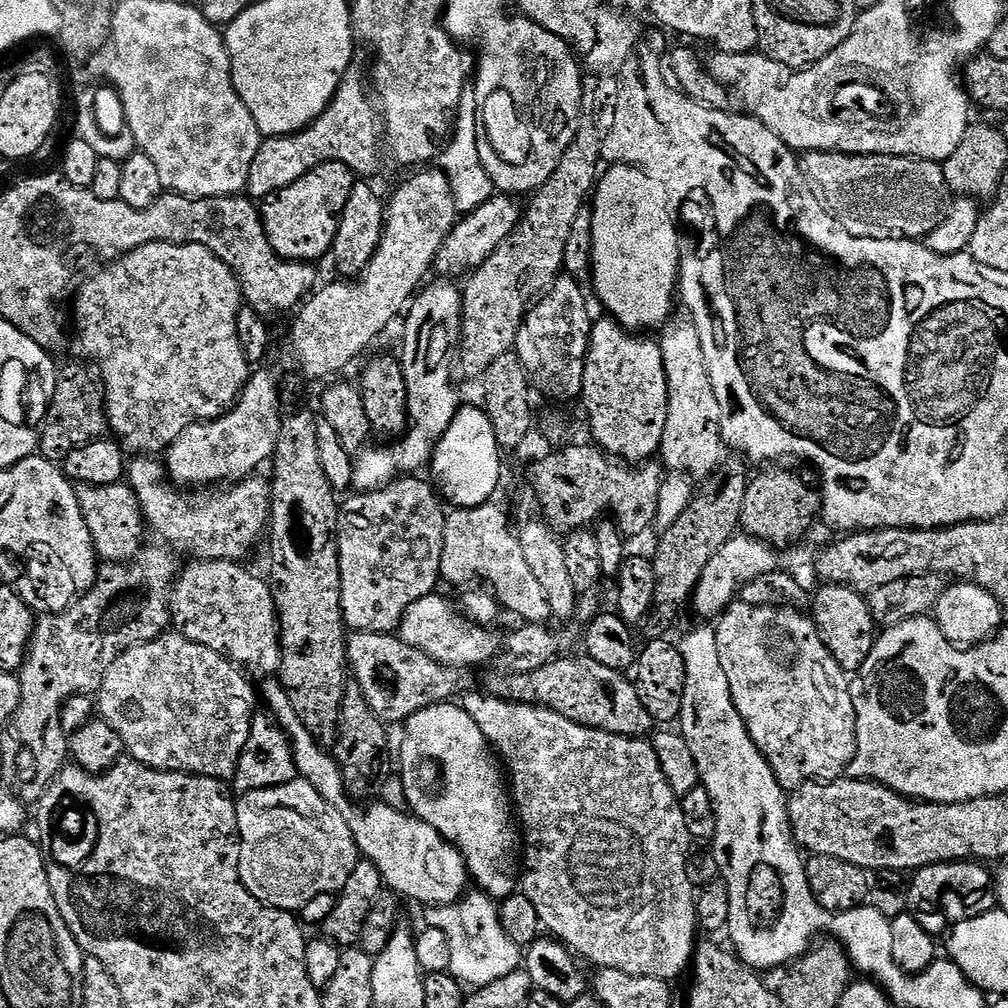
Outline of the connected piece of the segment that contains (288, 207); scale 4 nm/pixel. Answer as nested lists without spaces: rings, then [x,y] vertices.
[[[328,161],[311,168],[298,182],[264,197],[260,221],[264,223],[270,246],[283,260],[317,262],[327,257],[338,234],[340,215],[346,210],[350,190],[357,177],[342,162]]]

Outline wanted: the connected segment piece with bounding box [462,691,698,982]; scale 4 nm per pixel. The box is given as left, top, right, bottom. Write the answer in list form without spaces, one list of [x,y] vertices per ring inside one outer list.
[[[469,691],[463,697],[462,706],[474,722],[478,722],[478,730],[498,753],[507,779],[510,781],[510,799],[526,841],[526,856],[532,868],[525,867],[522,872],[522,895],[534,902],[534,910],[538,910],[538,918],[545,929],[548,928],[553,937],[577,957],[596,964],[597,969],[609,968],[622,974],[654,978],[665,982],[673,982],[680,975],[689,971],[693,955],[698,943],[698,923],[696,916],[697,893],[692,893],[692,880],[688,877],[688,847],[690,841],[686,830],[686,818],[682,814],[681,797],[670,786],[666,774],[662,774],[660,759],[655,747],[647,739],[619,736],[603,732],[597,728],[587,728],[578,722],[570,722],[562,714],[549,708],[535,704],[509,704],[507,700],[499,700],[483,691]]]

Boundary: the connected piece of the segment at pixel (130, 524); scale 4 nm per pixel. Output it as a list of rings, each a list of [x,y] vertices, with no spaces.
[[[121,482],[110,486],[81,484],[76,488],[78,506],[82,506],[82,518],[90,526],[90,538],[96,547],[96,555],[109,564],[123,564],[137,559],[140,543],[146,533],[144,507],[138,502],[131,484]]]

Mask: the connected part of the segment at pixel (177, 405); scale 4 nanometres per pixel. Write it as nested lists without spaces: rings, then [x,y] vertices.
[[[164,240],[154,242],[124,253],[123,256],[105,263],[103,268],[104,272],[94,273],[81,286],[80,293],[76,296],[76,352],[81,356],[79,357],[81,361],[97,360],[98,363],[104,364],[103,408],[107,416],[107,427],[120,447],[128,454],[160,454],[167,450],[190,425],[219,420],[224,413],[231,412],[240,399],[240,393],[248,385],[250,365],[239,344],[236,325],[242,307],[240,283],[236,281],[232,268],[226,266],[226,262],[222,262],[210,249],[201,244],[167,244]]]

